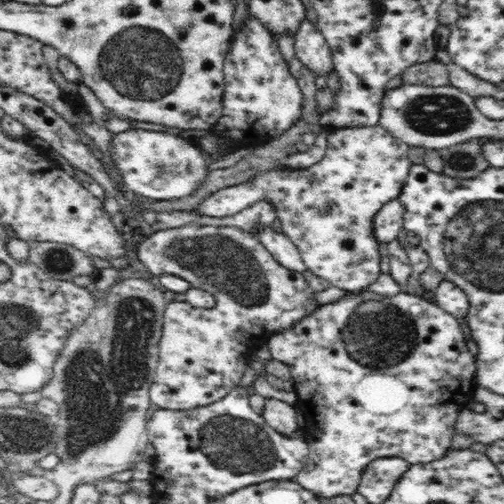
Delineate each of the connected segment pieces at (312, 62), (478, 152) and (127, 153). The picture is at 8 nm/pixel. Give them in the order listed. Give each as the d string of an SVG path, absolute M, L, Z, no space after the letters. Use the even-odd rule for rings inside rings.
M304 19L294 37L296 58L316 76L327 76L334 69L329 44L317 25Z
M467 141L440 151L443 173L452 178L465 180L478 178L490 164L483 156L483 150L476 141Z
M133 128L112 136L112 156L115 168L122 175L128 194L141 200L178 200L186 198L208 176L208 159L198 143L184 140L168 132Z

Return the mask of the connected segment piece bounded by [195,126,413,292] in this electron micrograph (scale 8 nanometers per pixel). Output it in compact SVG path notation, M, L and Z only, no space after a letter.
M380 126L336 129L327 134L327 140L325 156L317 164L306 169L266 170L260 176L252 176L252 180L212 193L195 211L202 217L222 219L238 215L241 210L264 199L274 205L282 225L280 231L298 247L306 269L340 289L358 292L369 287L381 275L379 242L373 235L374 219L387 202L401 195L413 164L408 159L409 146Z

